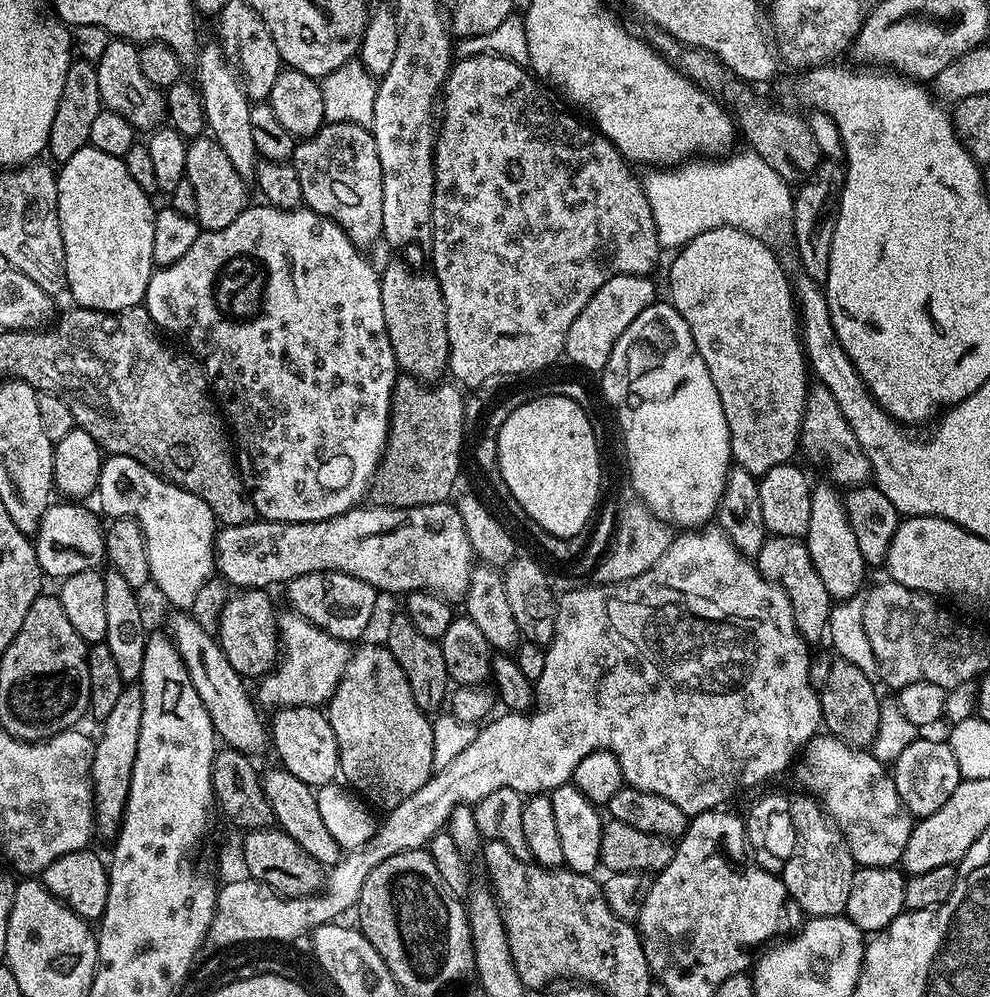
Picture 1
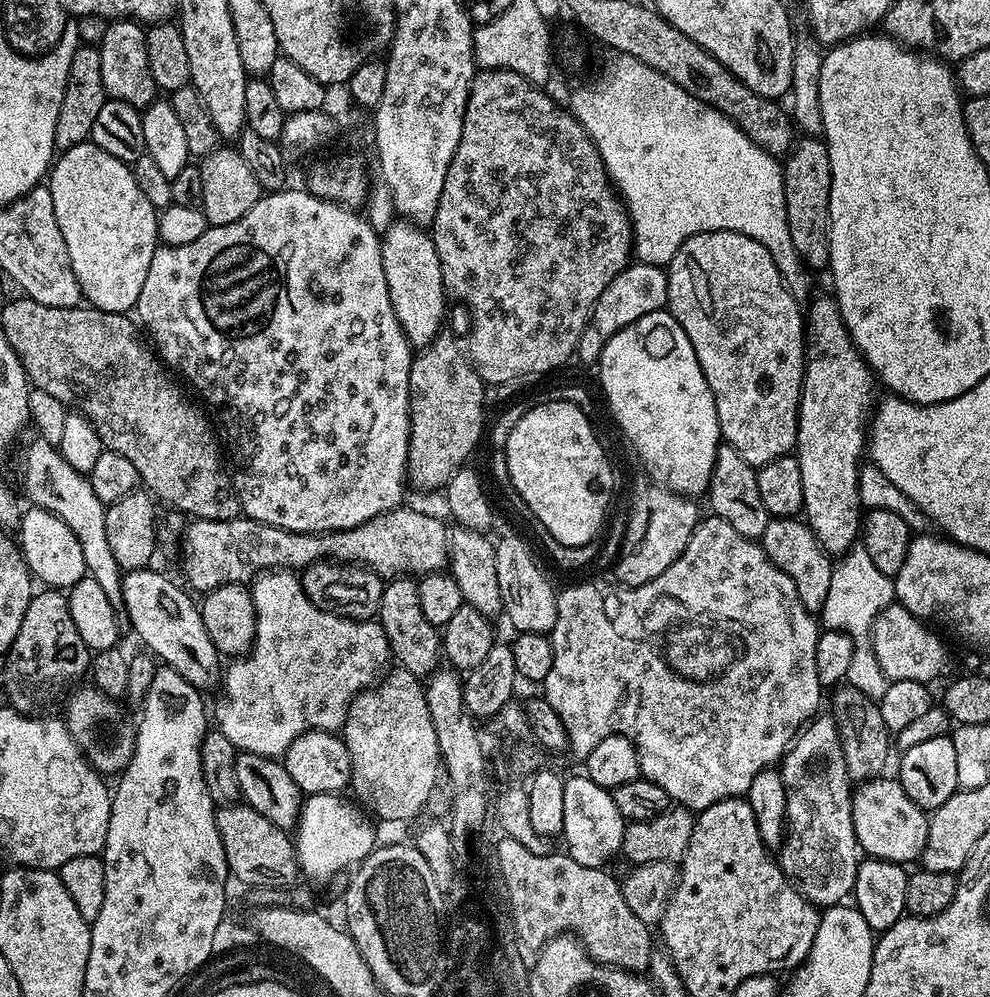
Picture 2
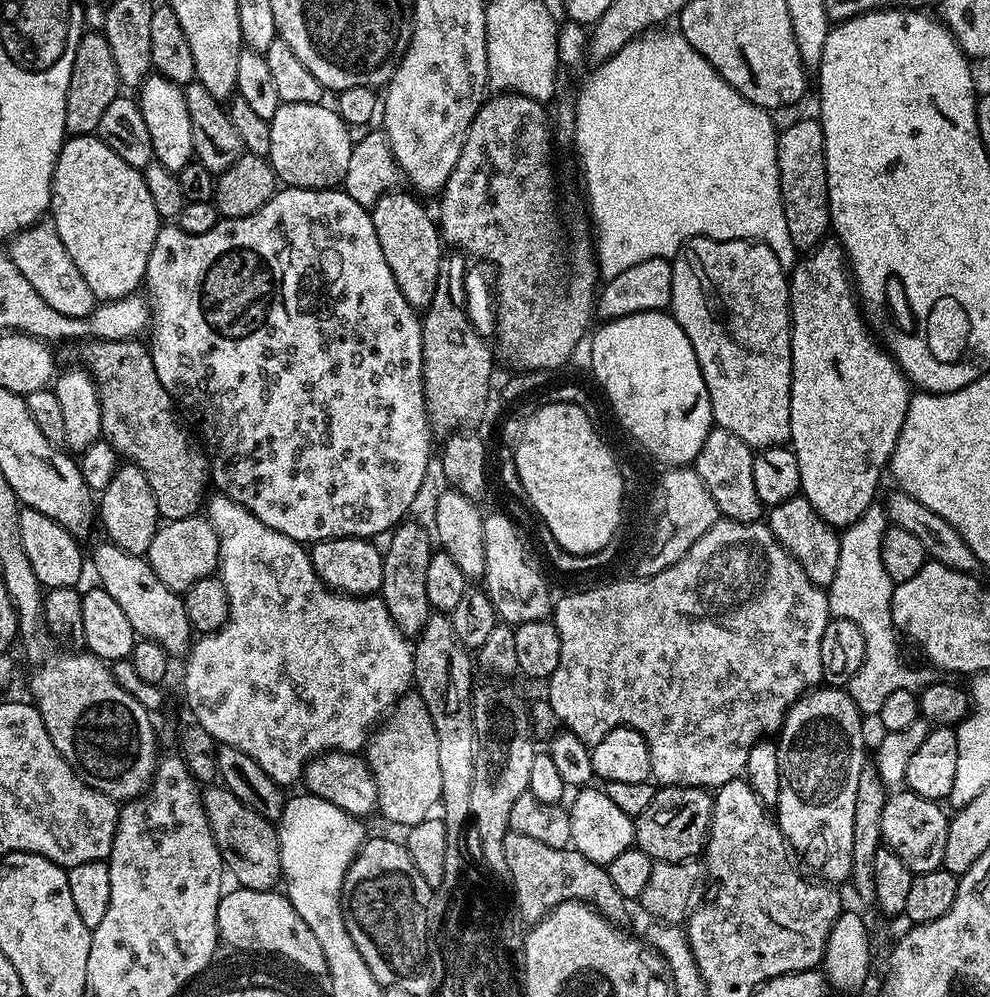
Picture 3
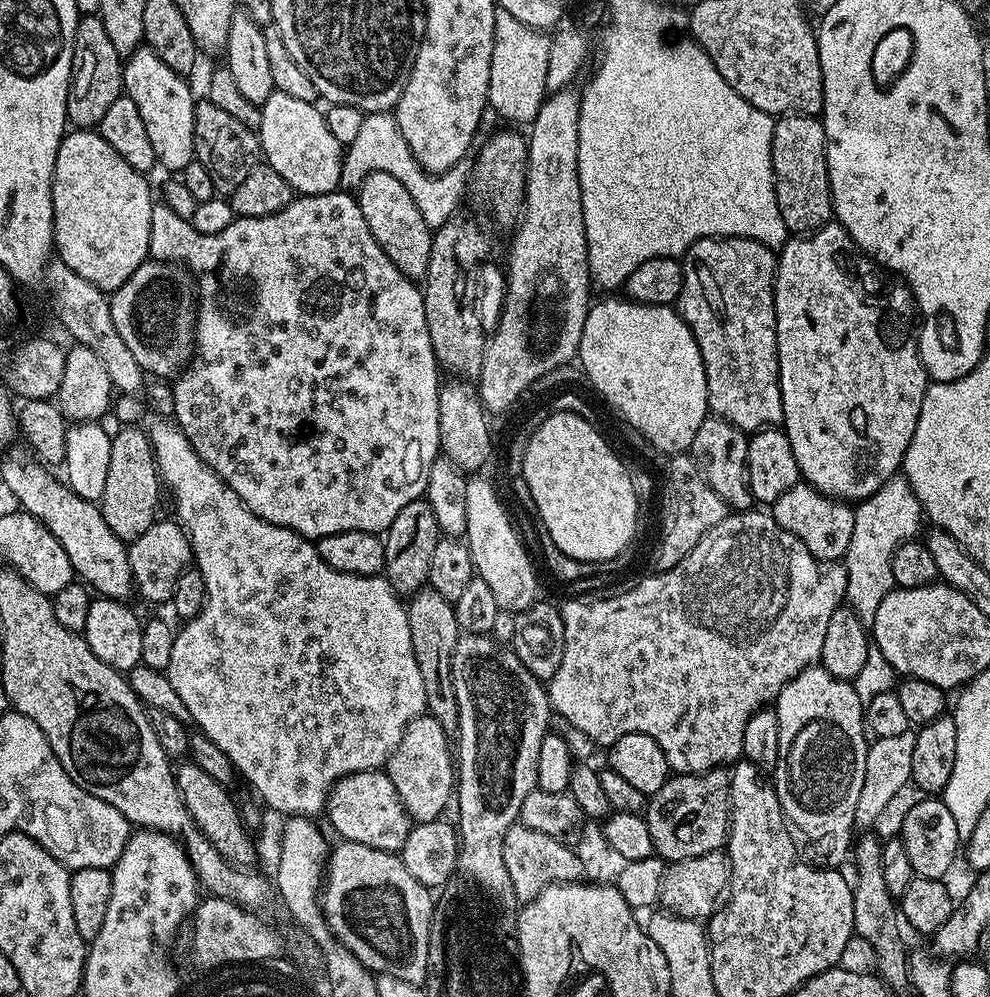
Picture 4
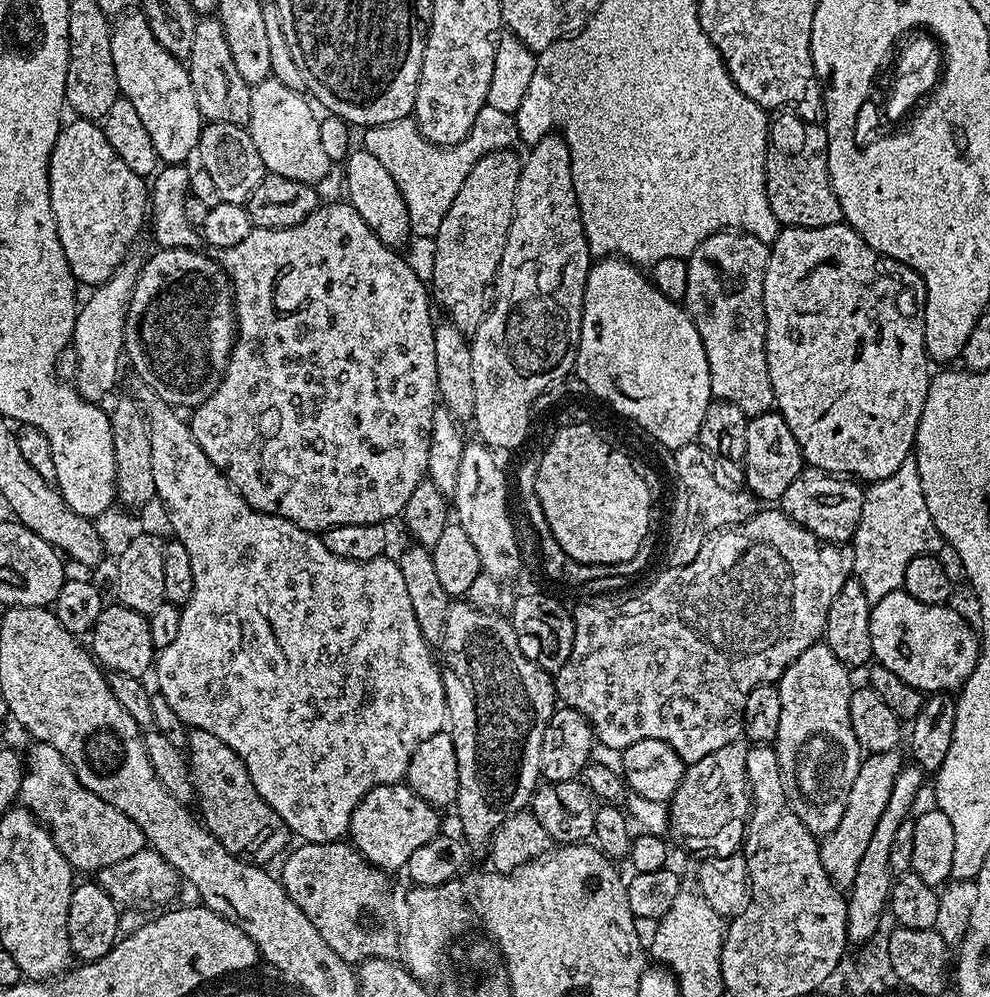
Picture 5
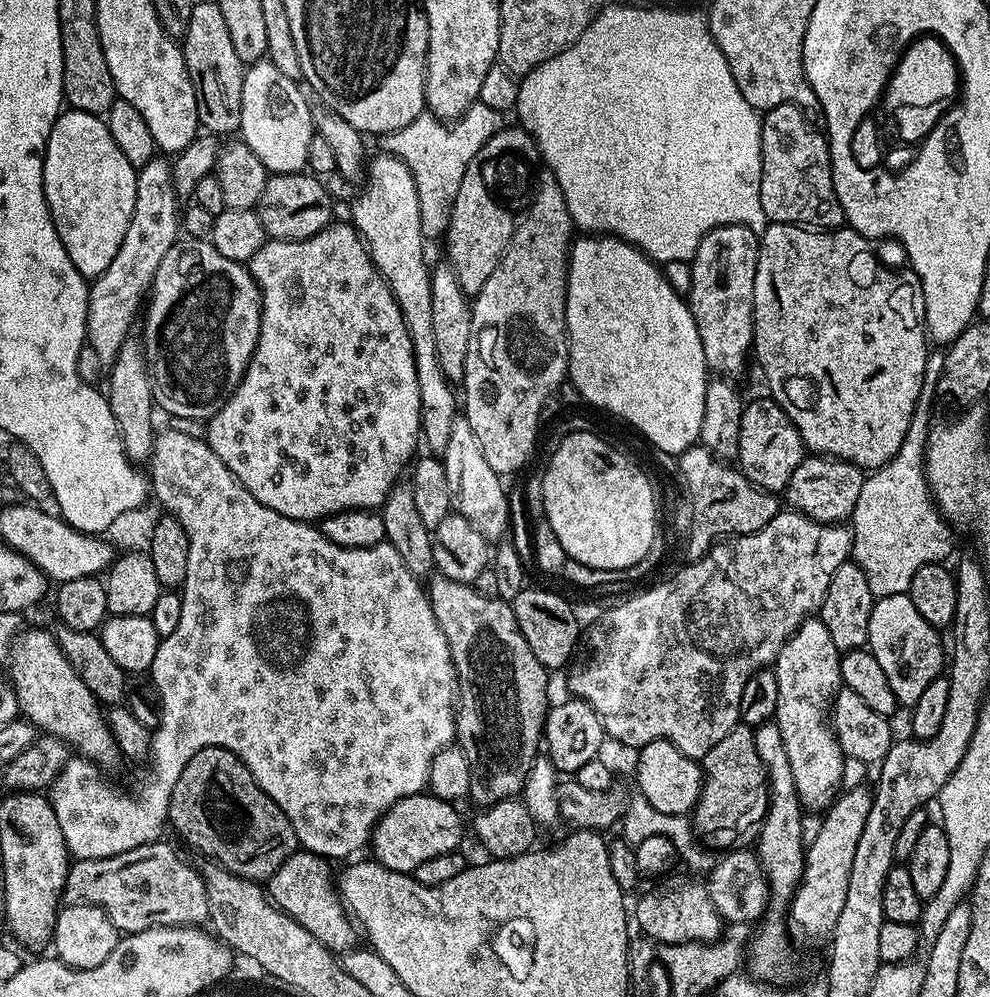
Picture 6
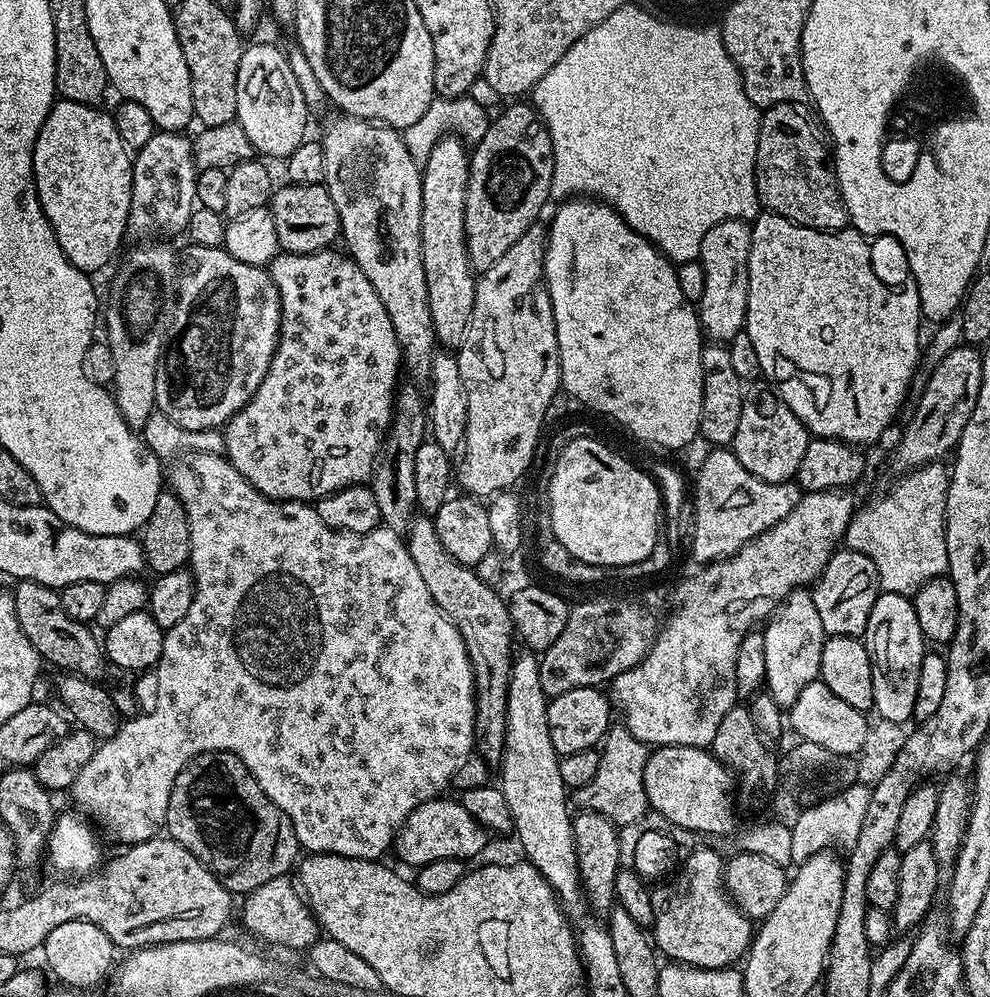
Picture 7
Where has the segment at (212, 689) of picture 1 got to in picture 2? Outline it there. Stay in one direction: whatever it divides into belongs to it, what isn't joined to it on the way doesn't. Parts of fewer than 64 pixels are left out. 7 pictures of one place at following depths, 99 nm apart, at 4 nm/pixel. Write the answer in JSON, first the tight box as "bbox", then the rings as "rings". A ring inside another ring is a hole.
{"bbox":[122,567,222,690],"rings":[[[155,567],[139,568],[133,572],[124,572],[122,582],[122,598],[124,599],[123,613],[128,614],[132,622],[132,628],[136,636],[141,640],[143,647],[157,661],[162,662],[163,667],[178,670],[186,682],[190,682],[196,688],[207,690],[212,683],[219,681],[222,676],[222,657],[214,642],[210,642],[210,634],[206,634],[206,626],[202,626],[202,614],[200,613],[197,601],[187,596],[189,593],[183,587],[179,588],[168,576],[155,572]]]}

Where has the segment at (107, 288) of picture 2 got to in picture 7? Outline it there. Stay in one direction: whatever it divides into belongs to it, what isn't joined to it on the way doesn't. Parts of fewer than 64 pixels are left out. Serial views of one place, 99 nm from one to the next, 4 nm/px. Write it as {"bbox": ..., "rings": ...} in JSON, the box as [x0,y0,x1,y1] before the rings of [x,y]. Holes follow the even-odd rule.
{"bbox":[32,99,133,274],"rings":[[[57,99],[32,147],[32,177],[36,193],[58,238],[58,246],[62,246],[66,258],[70,258],[74,266],[89,274],[96,274],[99,268],[106,267],[108,263],[111,265],[117,259],[120,243],[128,232],[128,215],[132,205],[133,157],[118,134],[112,112],[103,112],[102,109],[100,106]]]}

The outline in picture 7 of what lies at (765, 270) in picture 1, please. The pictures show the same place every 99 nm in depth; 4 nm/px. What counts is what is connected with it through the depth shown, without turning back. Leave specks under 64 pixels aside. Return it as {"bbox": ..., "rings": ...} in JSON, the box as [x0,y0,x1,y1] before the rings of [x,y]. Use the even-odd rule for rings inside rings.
{"bbox":[698,220,752,342],"rings":[[[723,220],[702,238],[699,263],[704,268],[705,289],[698,301],[698,315],[703,335],[712,342],[729,342],[744,332],[748,309],[748,259],[752,229],[743,220]]]}

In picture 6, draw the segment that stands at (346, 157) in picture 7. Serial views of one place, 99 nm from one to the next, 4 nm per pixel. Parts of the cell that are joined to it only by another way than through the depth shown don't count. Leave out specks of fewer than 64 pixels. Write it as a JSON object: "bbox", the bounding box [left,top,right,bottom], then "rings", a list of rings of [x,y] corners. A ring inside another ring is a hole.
{"bbox":[350,151,458,454],"rings":[[[381,151],[367,161],[366,179],[360,197],[352,204],[350,223],[368,248],[374,266],[380,271],[380,276],[390,286],[398,306],[402,310],[402,318],[406,322],[406,330],[410,334],[410,342],[414,350],[414,370],[418,374],[418,402],[420,403],[420,434],[423,443],[428,443],[427,451],[432,454],[443,454],[446,442],[450,442],[450,430],[458,419],[458,396],[452,393],[453,385],[442,374],[442,366],[438,362],[438,349],[434,343],[434,322],[430,307],[430,264],[424,261],[426,241],[422,234],[422,222],[418,210],[418,190],[414,186],[414,178],[410,170],[396,156]]]}

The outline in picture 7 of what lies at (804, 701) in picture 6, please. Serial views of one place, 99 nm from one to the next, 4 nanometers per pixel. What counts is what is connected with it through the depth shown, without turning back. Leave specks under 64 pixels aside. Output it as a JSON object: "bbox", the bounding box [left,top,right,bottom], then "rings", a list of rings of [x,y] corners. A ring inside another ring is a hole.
{"bbox":[762,591,826,710],"rings":[[[811,591],[791,592],[763,625],[762,631],[766,650],[766,690],[780,708],[787,710],[802,694],[802,690],[818,679],[822,666],[826,633],[822,618],[818,618],[818,609],[814,607]]]}

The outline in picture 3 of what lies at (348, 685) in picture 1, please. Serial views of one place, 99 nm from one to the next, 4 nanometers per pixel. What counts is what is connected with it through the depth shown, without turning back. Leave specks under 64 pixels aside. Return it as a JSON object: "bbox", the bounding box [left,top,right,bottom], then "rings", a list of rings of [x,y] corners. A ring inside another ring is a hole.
{"bbox":[366,690,442,826],"rings":[[[415,690],[405,692],[396,701],[392,711],[387,713],[386,719],[379,725],[378,730],[369,735],[366,759],[374,778],[376,807],[379,815],[384,815],[392,824],[404,824],[403,826],[417,824],[433,815],[432,807],[435,809],[440,804],[442,794],[442,773],[441,767],[438,766],[438,741],[434,725],[430,720],[430,713]]]}

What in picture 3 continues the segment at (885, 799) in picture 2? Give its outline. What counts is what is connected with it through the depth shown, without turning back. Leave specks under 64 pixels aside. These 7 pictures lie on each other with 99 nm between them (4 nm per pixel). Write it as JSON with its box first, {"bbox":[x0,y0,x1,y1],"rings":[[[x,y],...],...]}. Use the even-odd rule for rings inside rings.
{"bbox":[881,790,950,874],"rings":[[[907,790],[893,791],[887,797],[881,814],[883,843],[906,862],[913,874],[932,872],[943,865],[950,816],[940,808],[943,807],[937,801],[927,800]]]}

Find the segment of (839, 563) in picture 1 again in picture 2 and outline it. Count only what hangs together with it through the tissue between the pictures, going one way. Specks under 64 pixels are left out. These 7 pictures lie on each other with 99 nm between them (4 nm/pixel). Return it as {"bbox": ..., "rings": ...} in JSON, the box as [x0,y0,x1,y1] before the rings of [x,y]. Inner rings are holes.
{"bbox":[794,295,878,558],"rings":[[[831,295],[818,296],[807,305],[809,308],[806,308],[804,385],[800,391],[794,455],[802,470],[803,519],[825,552],[833,558],[839,558],[852,549],[862,532],[862,509],[858,490],[862,463],[860,455],[863,452],[865,455],[866,452],[866,437],[870,431],[874,405],[878,400],[878,380],[848,336],[835,299]]]}

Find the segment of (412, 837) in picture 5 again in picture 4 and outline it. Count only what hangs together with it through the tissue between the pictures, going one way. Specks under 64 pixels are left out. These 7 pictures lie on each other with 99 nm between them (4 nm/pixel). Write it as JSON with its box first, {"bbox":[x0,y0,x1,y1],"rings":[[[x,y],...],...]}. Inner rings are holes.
{"bbox":[327,770,410,853],"rings":[[[384,770],[355,772],[340,779],[328,795],[327,816],[340,840],[362,842],[362,846],[374,846],[376,850],[387,852],[399,853],[410,827],[408,811],[402,806],[398,790],[394,790],[394,782],[390,782]]]}

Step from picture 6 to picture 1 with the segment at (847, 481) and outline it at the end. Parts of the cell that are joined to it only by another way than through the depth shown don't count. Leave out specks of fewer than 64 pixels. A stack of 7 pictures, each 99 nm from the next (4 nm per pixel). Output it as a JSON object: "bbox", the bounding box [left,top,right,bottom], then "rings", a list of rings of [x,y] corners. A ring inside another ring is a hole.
{"bbox":[754,534,833,646],"rings":[[[769,534],[762,542],[762,550],[754,557],[756,569],[770,582],[774,582],[790,598],[794,610],[794,626],[798,626],[798,634],[809,646],[816,646],[825,639],[828,631],[828,619],[832,613],[833,598],[822,586],[822,578],[818,578],[818,570],[814,570],[814,562],[810,562],[810,550],[803,539],[795,540],[785,536]]]}

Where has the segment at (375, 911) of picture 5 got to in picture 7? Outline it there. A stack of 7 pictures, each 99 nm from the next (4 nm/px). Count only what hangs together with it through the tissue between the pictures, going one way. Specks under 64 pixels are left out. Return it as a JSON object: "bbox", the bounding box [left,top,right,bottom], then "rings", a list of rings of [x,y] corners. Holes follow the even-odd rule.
{"bbox":[243,875,321,950],"rings":[[[291,875],[270,878],[266,886],[258,886],[258,890],[247,893],[243,900],[244,928],[250,935],[257,936],[268,944],[281,944],[284,948],[301,948],[301,950],[311,948],[321,939],[320,924],[308,909],[308,901],[304,899]]]}

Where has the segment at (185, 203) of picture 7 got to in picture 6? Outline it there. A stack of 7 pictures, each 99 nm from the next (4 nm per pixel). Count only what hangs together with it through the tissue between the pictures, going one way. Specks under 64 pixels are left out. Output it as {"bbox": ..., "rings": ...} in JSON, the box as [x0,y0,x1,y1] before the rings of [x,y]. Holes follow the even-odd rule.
{"bbox":[86,158,182,366],"rings":[[[154,158],[138,169],[134,214],[130,214],[130,226],[126,226],[122,246],[118,246],[114,262],[91,281],[88,289],[86,344],[98,353],[102,366],[111,366],[118,358],[118,350],[130,334],[128,327],[141,309],[142,297],[151,288],[154,274],[162,258],[166,258],[166,250],[176,244],[182,232],[182,204],[172,180],[172,164],[160,159],[164,158]]]}

